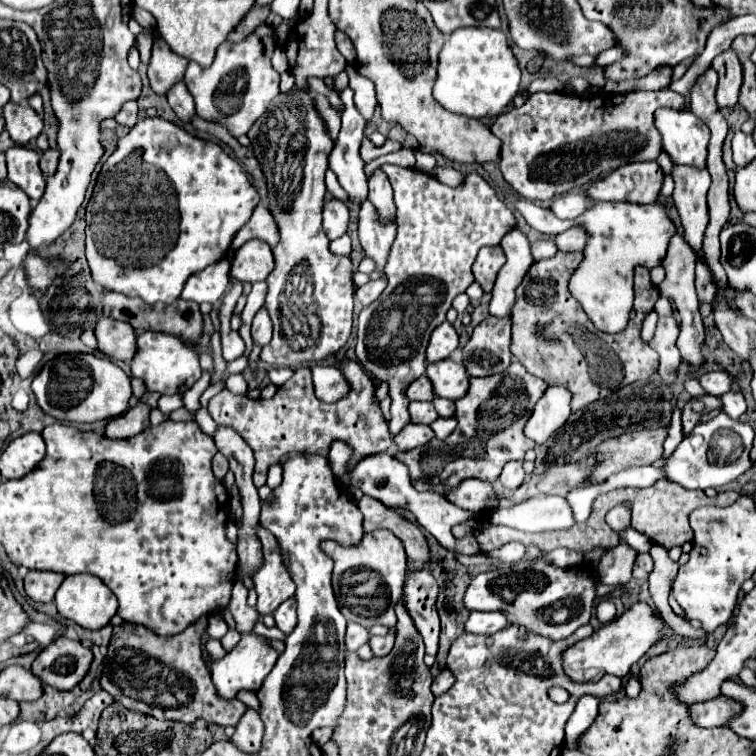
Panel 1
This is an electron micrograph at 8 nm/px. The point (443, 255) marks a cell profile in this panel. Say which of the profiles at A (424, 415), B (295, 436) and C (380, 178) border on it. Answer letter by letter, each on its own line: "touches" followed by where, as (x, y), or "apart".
A: touches (408, 411)
B: touches (365, 371)
C: touches (392, 191)

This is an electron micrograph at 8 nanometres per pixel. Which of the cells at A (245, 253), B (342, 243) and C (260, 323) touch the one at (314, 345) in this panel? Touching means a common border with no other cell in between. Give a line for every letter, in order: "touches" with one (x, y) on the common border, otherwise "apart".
A: touches (274, 263)
B: touches (336, 253)
C: touches (272, 326)

